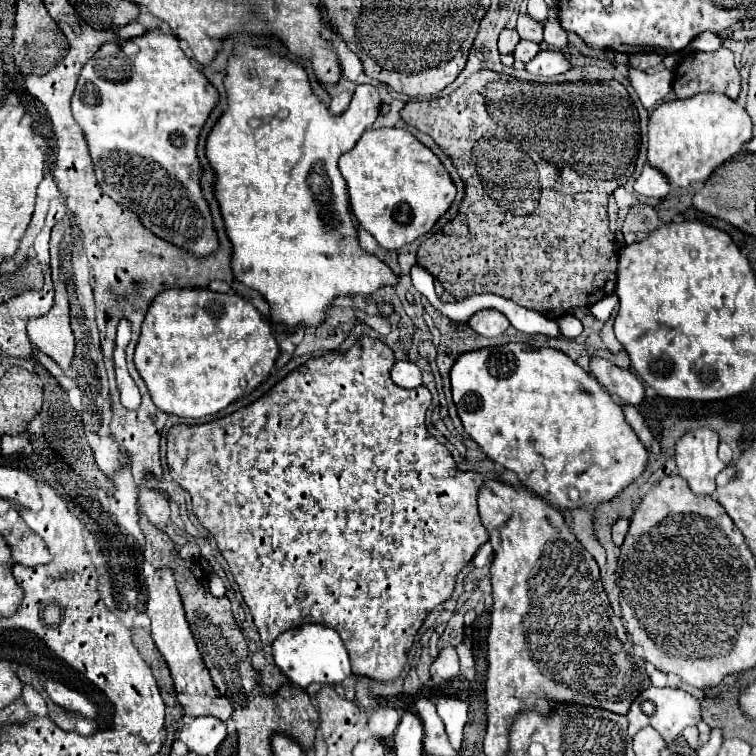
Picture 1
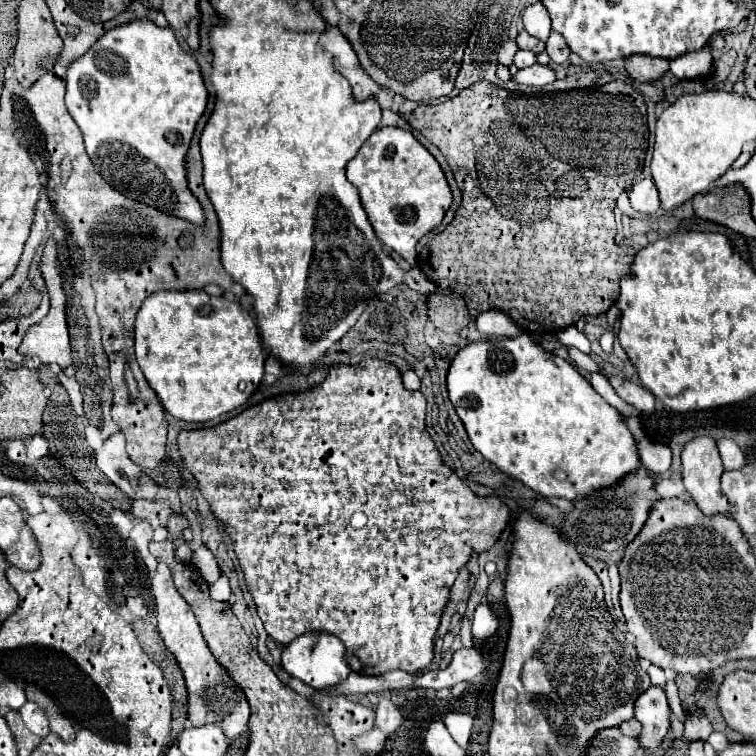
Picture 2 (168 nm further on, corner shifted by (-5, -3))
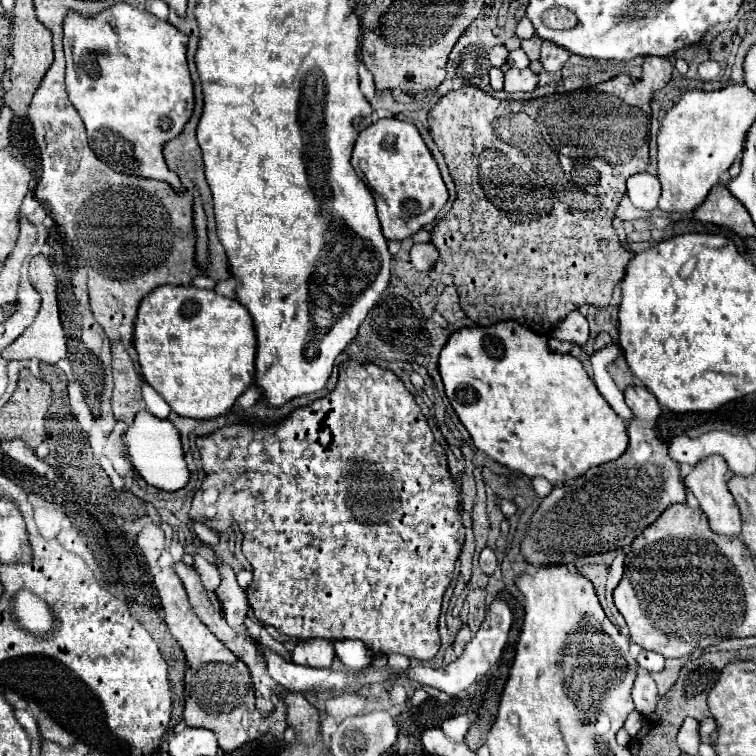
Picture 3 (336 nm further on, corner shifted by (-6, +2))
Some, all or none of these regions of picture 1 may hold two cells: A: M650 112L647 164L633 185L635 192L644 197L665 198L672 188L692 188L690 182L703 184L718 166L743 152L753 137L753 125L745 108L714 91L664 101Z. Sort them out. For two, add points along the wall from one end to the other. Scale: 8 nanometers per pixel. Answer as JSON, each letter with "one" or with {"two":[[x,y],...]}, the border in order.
{"A":{"two":[[647,163],[652,165],[665,178],[671,188]]}}

